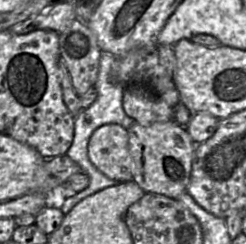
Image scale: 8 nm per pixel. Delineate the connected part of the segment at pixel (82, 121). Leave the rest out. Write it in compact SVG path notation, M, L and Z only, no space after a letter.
M101 52L98 76L94 85L94 88L97 92L97 98L89 107L81 110L74 119L73 141L65 155L79 165L81 168L81 173L88 176L89 184L85 189L76 193L75 195L65 199L60 199L57 203L53 203L54 206L59 208L64 214L67 214L77 203L87 196L90 196L104 188L118 184L118 182L107 178L104 174L98 171L90 162L87 153L88 141L92 133L98 127L105 124L118 124L125 129L128 129L134 123L134 121L129 116L127 116L122 107L122 97L125 87L120 84L110 82L110 74L116 59L117 58L111 53Z

